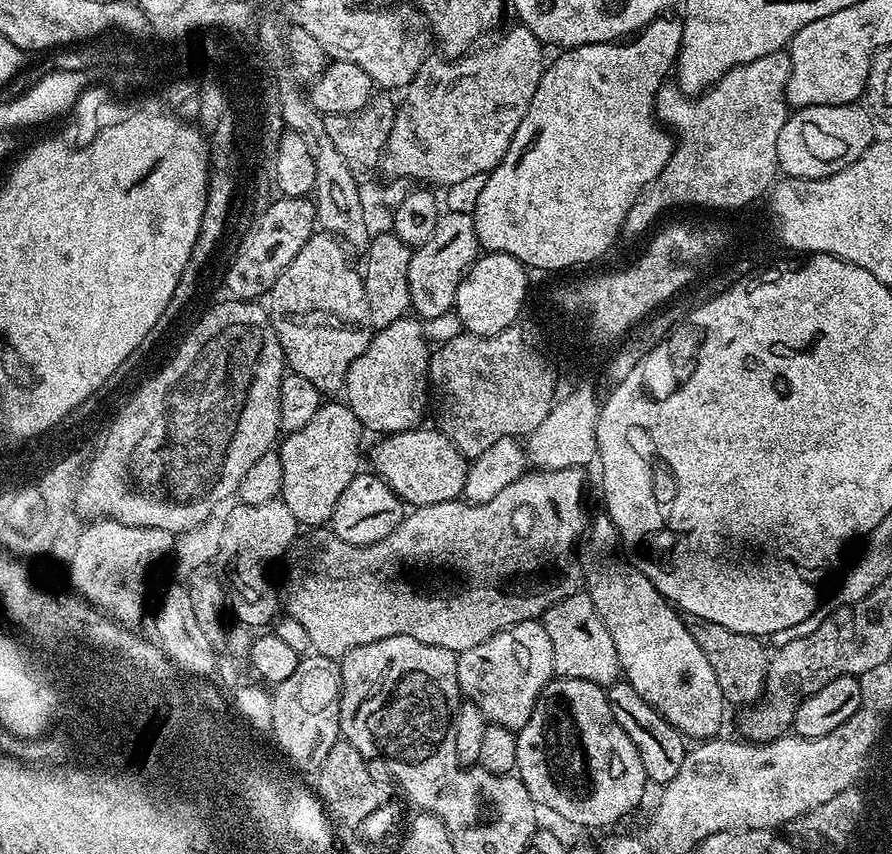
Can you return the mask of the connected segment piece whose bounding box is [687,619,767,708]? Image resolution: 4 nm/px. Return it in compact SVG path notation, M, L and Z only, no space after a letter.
M693 619L687 623L691 637L698 643L699 649L702 650L710 664L711 670L714 671L715 681L718 682L718 688L723 694L727 705L732 704L737 708L756 703L763 695L765 674L767 672L766 660L758 646L759 641L753 636L742 636L736 632L728 631L725 627L718 626L716 623L706 623L698 619Z

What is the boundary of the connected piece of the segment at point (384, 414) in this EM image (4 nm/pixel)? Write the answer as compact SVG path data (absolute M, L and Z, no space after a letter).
M408 318L393 322L392 325L377 331L366 346L366 350L352 363L346 381L346 404L352 409L353 416L365 429L380 434L395 434L407 432L413 427L416 415L420 412L420 399L426 396L426 381L428 378L428 361L430 348L425 342L417 325L412 325Z

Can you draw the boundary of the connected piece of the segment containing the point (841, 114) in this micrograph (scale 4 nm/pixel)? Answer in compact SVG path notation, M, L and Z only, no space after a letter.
M815 104L812 108L801 108L793 111L784 121L782 130L778 134L776 147L776 163L779 171L785 177L798 180L823 180L826 176L833 176L846 166L850 166L874 142L872 124L874 120L863 107L851 104Z

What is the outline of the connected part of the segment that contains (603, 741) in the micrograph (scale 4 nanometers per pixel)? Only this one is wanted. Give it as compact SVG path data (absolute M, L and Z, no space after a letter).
M553 678L544 685L526 726L516 732L516 772L533 805L541 804L557 812L562 819L585 824L588 828L604 828L630 815L639 806L644 786L649 783L643 772L642 758L615 720L605 689L585 680L563 678Z

